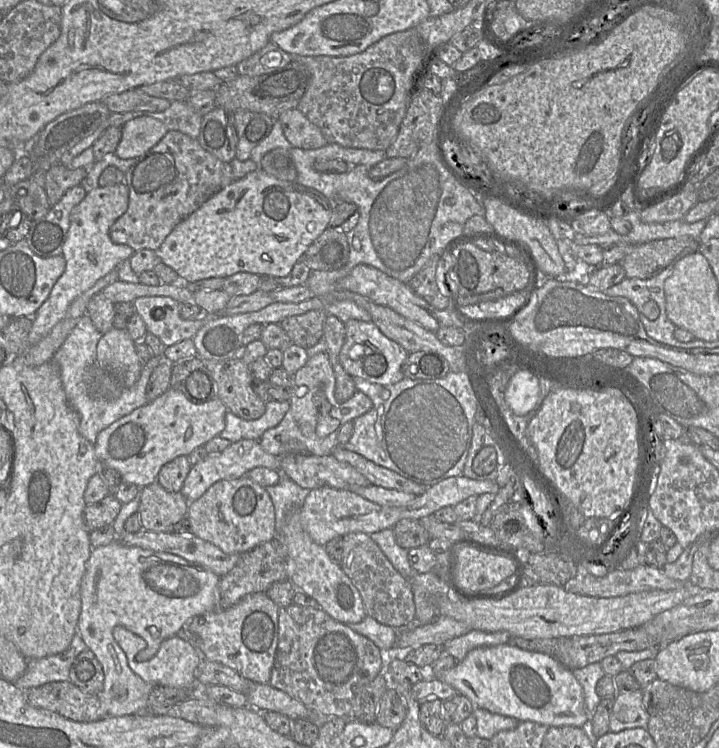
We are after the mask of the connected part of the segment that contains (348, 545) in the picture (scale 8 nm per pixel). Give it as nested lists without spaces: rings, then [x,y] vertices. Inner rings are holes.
[[[348,533],[342,537],[341,568],[360,593],[366,614],[379,623],[400,629],[415,619],[415,604],[409,579],[404,578],[390,563],[370,535]]]

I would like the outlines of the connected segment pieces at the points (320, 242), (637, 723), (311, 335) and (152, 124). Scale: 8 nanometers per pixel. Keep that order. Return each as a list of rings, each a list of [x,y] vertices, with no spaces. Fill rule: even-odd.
[[[327,227],[309,246],[301,260],[312,271],[329,271],[343,267],[349,258],[346,233]]]
[[[641,690],[619,691],[610,714],[610,732],[647,727],[649,716],[642,702]]]
[[[310,310],[304,314],[286,317],[279,324],[291,343],[308,349],[322,338],[327,315],[325,310]]]
[[[149,116],[131,119],[121,129],[122,136],[115,154],[122,159],[138,158],[144,155],[168,132],[164,123]]]

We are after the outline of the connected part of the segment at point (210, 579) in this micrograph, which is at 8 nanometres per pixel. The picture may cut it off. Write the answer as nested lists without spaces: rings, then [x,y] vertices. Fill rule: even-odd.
[[[118,539],[105,546],[92,549],[81,582],[82,608],[77,630],[103,669],[104,687],[98,697],[105,715],[122,717],[146,713],[152,687],[131,670],[125,652],[113,637],[113,629],[116,626],[123,626],[143,638],[147,643],[147,648],[138,652],[136,660],[138,662],[147,661],[156,654],[164,640],[177,634],[183,634],[186,625],[193,617],[216,610],[219,579],[220,576],[208,568],[187,561],[178,555],[128,546]]]

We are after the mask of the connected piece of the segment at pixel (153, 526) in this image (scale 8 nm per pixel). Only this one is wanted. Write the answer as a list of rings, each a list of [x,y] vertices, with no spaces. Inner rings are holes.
[[[157,481],[140,489],[139,517],[142,530],[170,532],[171,527],[187,515],[189,502],[180,492],[171,492]]]

